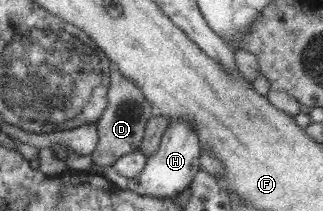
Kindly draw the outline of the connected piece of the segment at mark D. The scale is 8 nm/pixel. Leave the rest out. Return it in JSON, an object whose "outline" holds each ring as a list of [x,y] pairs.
{"outline":[[[109,62],[109,83],[106,92],[106,107],[95,122],[98,142],[91,153],[94,170],[102,166],[111,166],[122,155],[134,152],[141,143],[147,120],[153,116],[151,103],[145,99],[141,89],[123,77],[117,67]]]}

